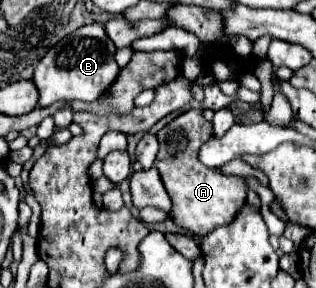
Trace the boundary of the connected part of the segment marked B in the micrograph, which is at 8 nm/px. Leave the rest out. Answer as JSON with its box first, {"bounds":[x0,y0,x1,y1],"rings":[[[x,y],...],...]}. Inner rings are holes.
{"bounds":[34,25,120,107],"rings":[[[84,25],[58,41],[36,65],[34,69],[34,85],[40,93],[38,105],[52,107],[56,103],[92,103],[104,95],[112,83],[116,81],[120,67],[114,59],[116,47],[112,39],[106,35],[102,25]]]}

